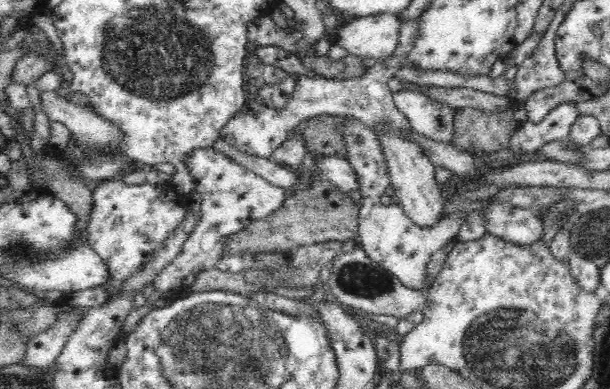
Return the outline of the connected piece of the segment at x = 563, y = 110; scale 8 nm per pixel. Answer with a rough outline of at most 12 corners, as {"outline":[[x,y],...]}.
{"outline":[[575,101],[553,107],[541,122],[528,120],[508,149],[529,158],[546,143],[568,140],[579,115]]}

